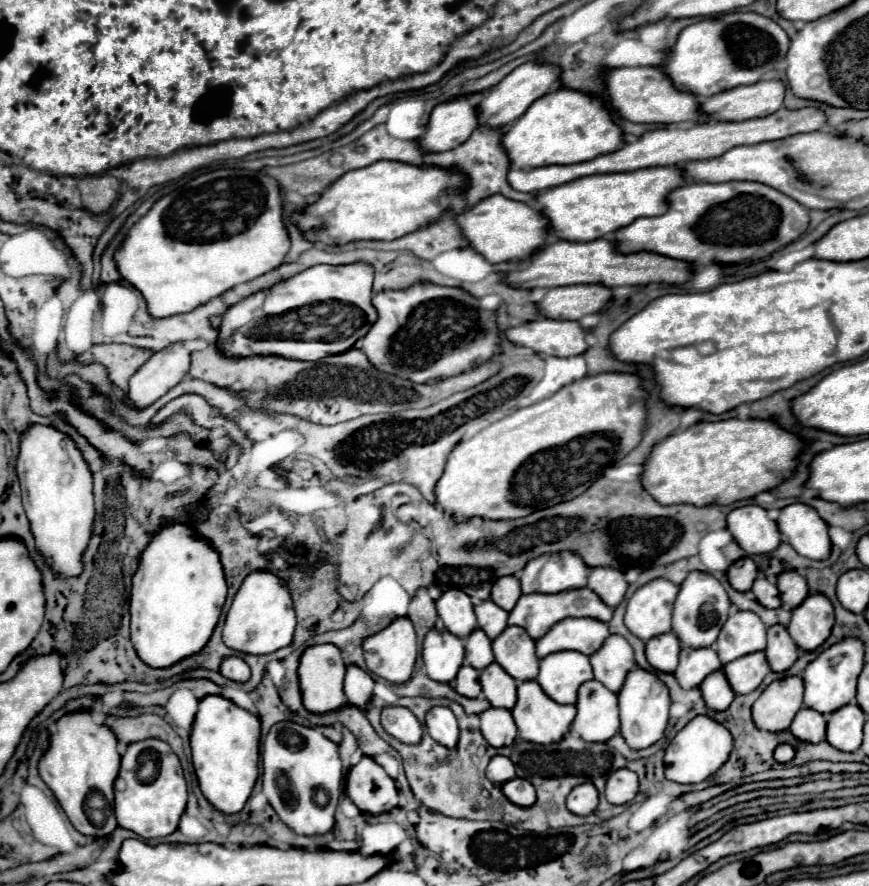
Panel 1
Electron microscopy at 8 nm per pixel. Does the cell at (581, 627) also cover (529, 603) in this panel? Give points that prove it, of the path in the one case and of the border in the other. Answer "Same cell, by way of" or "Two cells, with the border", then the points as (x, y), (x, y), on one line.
Two cells, with the border (535, 641), (539, 641), (545, 633), (548, 633), (548, 630), (553, 625), (556, 625), (556, 622), (563, 621), (564, 618), (588, 617), (607, 624)

